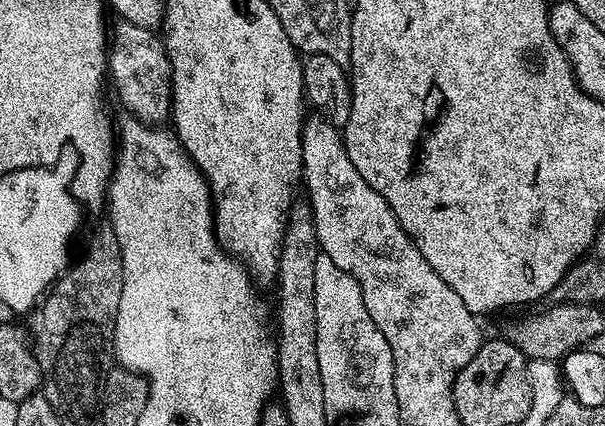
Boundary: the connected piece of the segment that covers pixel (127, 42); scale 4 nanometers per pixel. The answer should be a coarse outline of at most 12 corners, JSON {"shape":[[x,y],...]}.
{"shape":[[115,22],[108,79],[133,118],[170,119],[170,62],[151,28]]}

